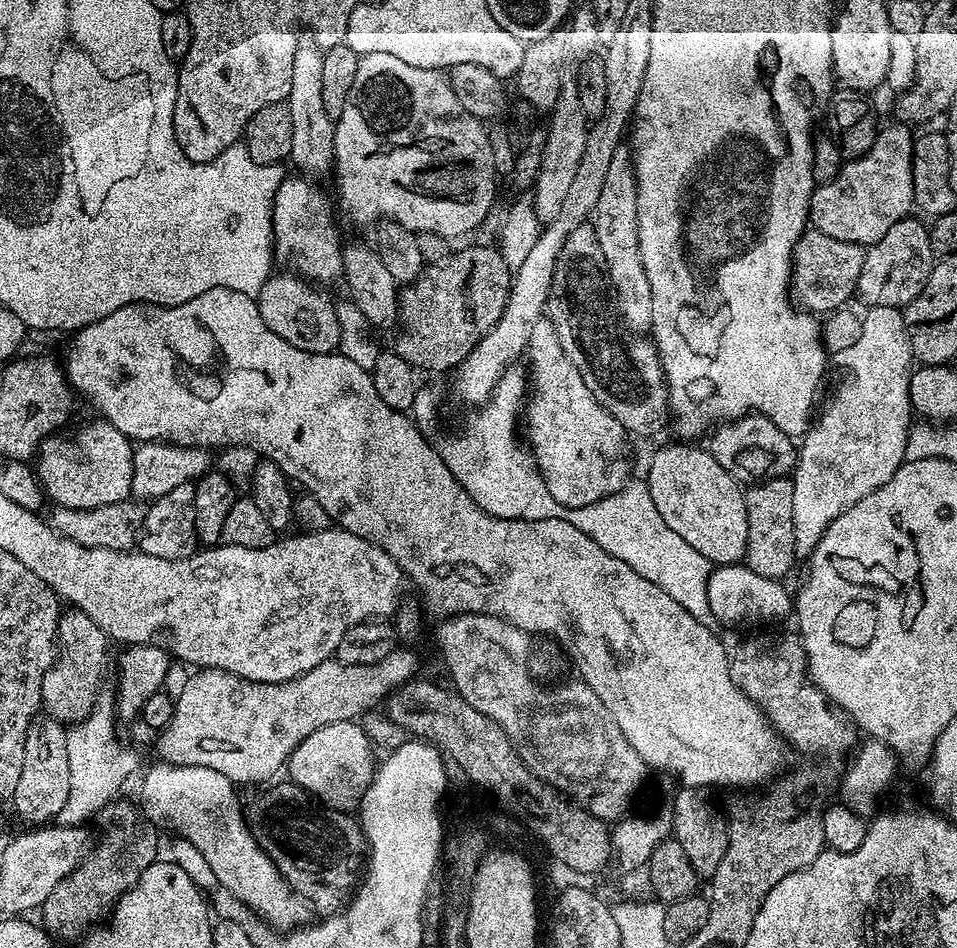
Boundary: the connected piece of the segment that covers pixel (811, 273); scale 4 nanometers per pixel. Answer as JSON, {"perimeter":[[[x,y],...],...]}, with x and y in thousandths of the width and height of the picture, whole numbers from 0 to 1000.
{"perimeter":[[[845,239],[836,248],[828,265],[827,315],[839,328],[850,331],[866,331],[881,326],[887,320],[885,316],[894,312],[903,268],[904,263],[898,257],[876,255],[876,251],[867,251],[867,247]]]}

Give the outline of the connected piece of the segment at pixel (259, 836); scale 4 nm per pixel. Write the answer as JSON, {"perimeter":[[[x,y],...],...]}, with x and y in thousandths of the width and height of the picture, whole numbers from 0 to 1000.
{"perimeter":[[[304,825],[287,827],[285,826],[285,831],[277,838],[276,845],[261,857],[261,869],[265,874],[268,891],[284,906],[297,929],[310,945],[321,949],[329,961],[331,958],[339,962],[334,964],[350,964],[361,957],[362,950],[371,942],[378,927],[378,904],[381,902],[382,891],[375,868],[369,862],[367,865],[365,858],[354,852],[335,850],[330,846],[309,848],[312,844],[323,843],[321,833]]]}

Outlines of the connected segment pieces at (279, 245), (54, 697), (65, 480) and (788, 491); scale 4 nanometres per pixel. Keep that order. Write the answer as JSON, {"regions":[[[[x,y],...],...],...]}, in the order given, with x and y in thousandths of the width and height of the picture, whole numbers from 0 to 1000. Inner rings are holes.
{"regions":[[[[298,185],[284,214],[284,255],[289,275],[298,274],[302,284],[308,285],[317,294],[334,301],[343,300],[350,291],[352,294],[356,290],[359,272],[356,258],[351,258],[347,224],[339,219],[336,208],[330,207],[326,211],[326,194],[327,191],[317,185]]],[[[72,640],[64,645],[59,655],[59,675],[54,701],[46,706],[42,736],[44,747],[55,759],[67,766],[75,766],[89,759],[101,742],[100,725],[109,709],[109,690],[114,672],[82,641]]],[[[101,444],[73,456],[57,456],[43,465],[38,480],[38,499],[47,522],[62,535],[98,537],[137,524],[139,467],[117,446]]],[[[808,504],[791,508],[778,518],[780,530],[780,584],[776,594],[790,605],[798,610],[818,613],[819,607],[828,599],[828,594],[834,591],[832,573],[830,572],[830,513],[827,505]]]]}

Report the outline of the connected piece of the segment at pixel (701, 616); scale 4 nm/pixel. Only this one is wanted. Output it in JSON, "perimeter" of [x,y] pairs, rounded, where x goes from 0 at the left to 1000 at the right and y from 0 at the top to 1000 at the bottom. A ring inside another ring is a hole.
{"perimeter":[[[536,382],[532,388],[525,395],[525,399],[519,403],[518,410],[509,425],[501,427],[497,435],[485,447],[485,453],[478,460],[472,460],[469,464],[464,464],[458,468],[460,482],[464,484],[464,491],[474,500],[474,504],[485,514],[487,521],[497,531],[505,540],[511,540],[513,544],[519,544],[526,549],[565,549],[566,546],[587,546],[604,559],[608,559],[633,584],[642,584],[642,589],[650,589],[658,601],[671,605],[675,614],[683,614],[688,622],[696,622],[713,643],[725,648],[729,656],[738,659],[745,657],[746,651],[742,639],[742,632],[739,630],[740,611],[746,600],[746,596],[739,591],[725,576],[721,576],[692,551],[692,542],[688,542],[687,536],[683,535],[683,525],[679,525],[679,517],[672,505],[657,505],[655,511],[645,515],[642,521],[637,521],[632,527],[621,530],[617,534],[607,536],[589,536],[579,525],[575,525],[575,517],[571,517],[568,512],[568,501],[560,492],[560,486],[556,484],[553,474],[543,469],[543,464],[539,461],[539,442],[543,439],[543,425],[549,425],[550,414],[548,418],[548,397],[550,401],[550,388],[546,383]]]}

